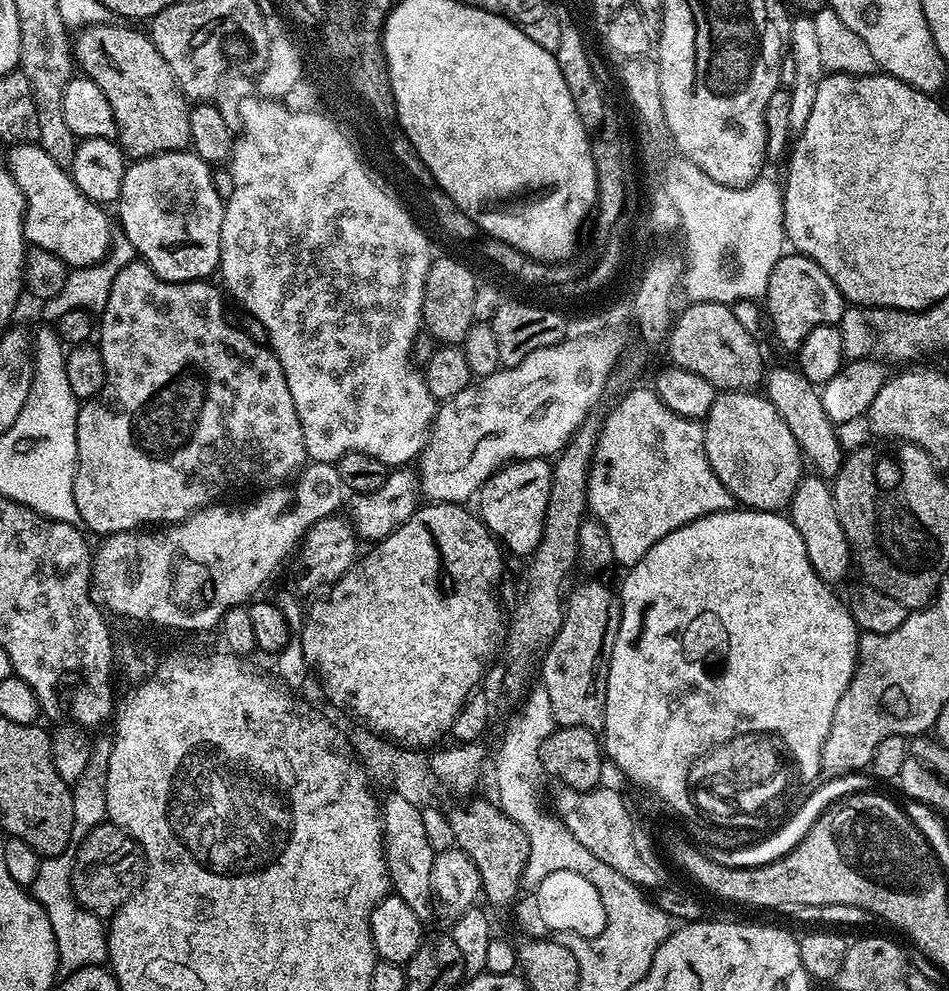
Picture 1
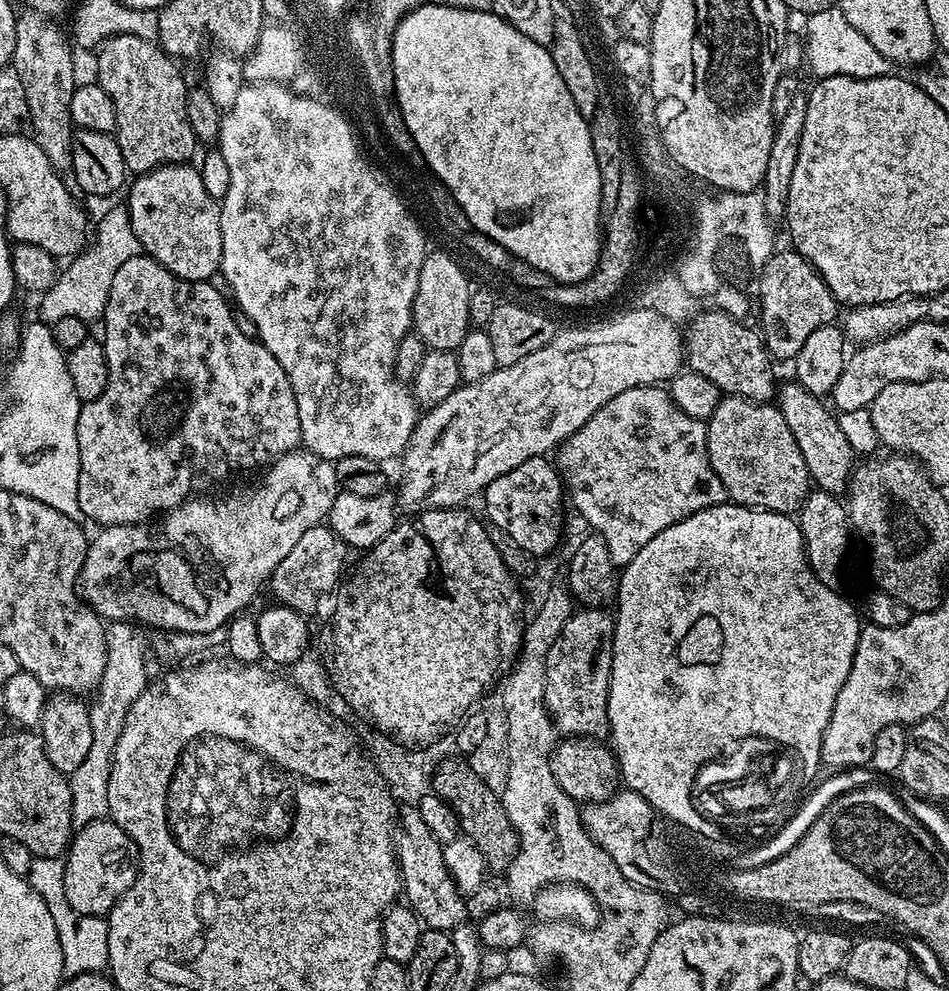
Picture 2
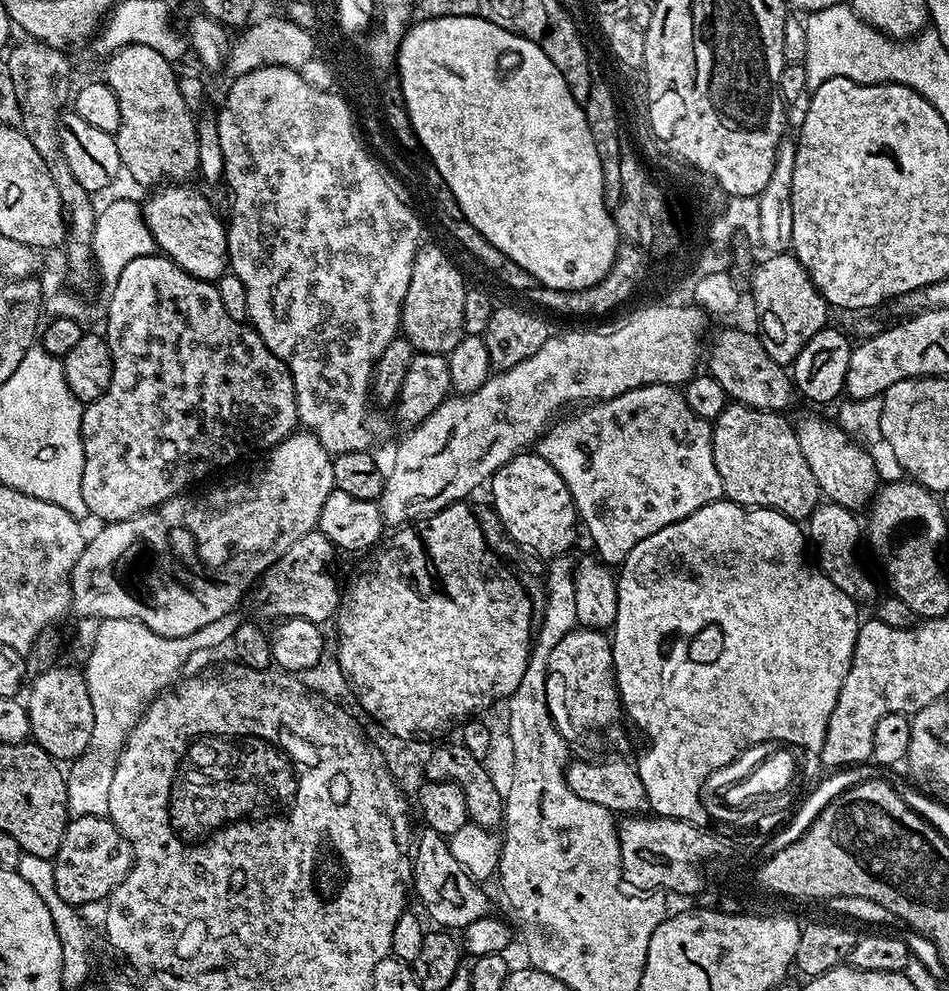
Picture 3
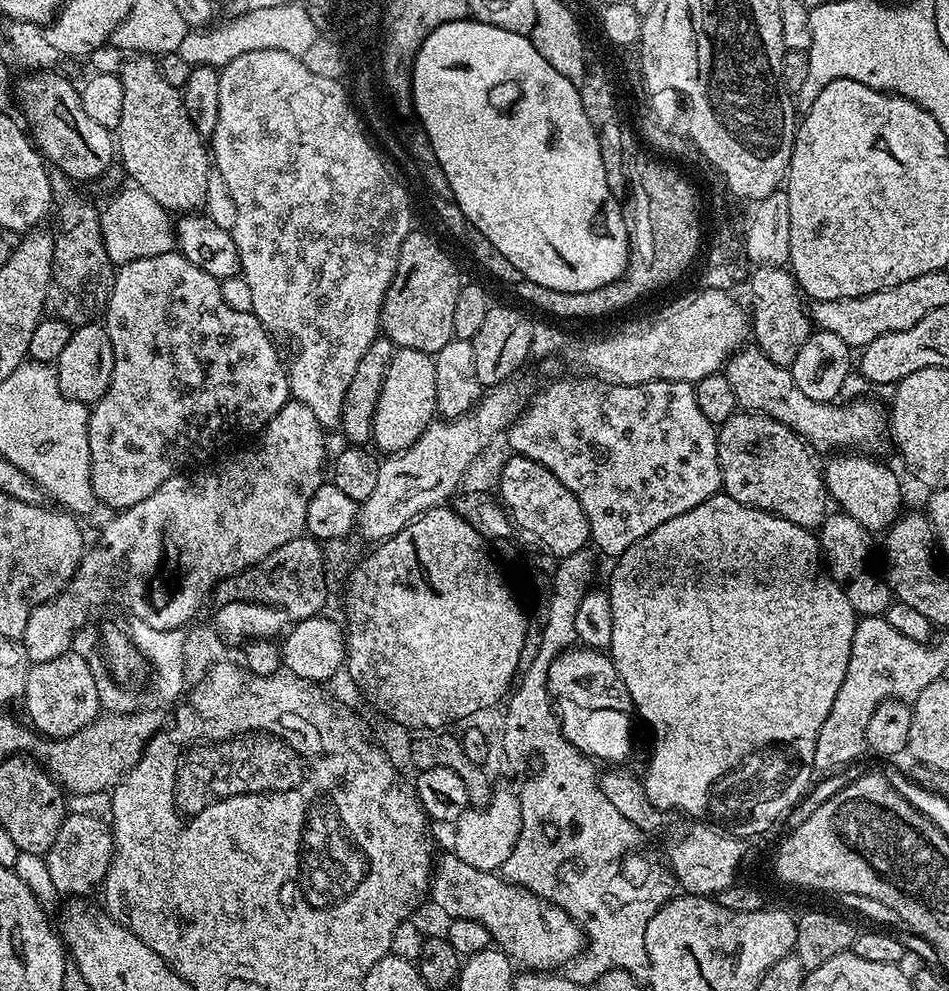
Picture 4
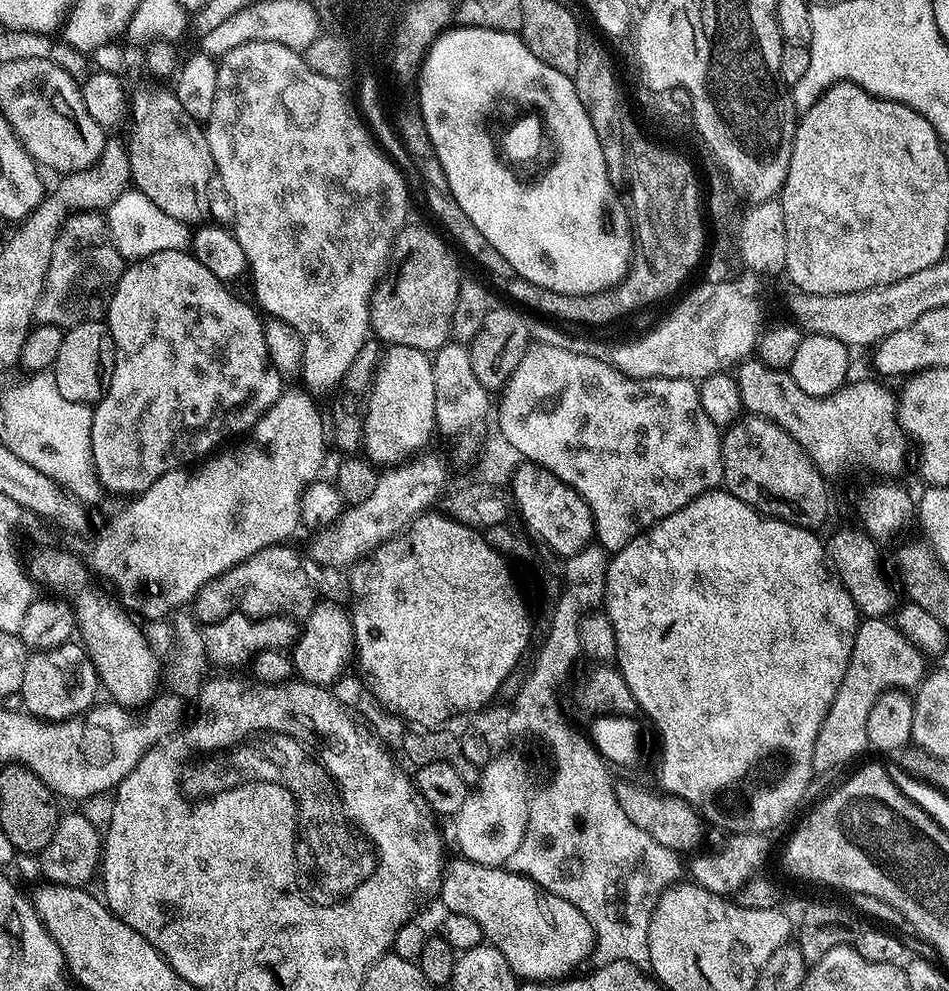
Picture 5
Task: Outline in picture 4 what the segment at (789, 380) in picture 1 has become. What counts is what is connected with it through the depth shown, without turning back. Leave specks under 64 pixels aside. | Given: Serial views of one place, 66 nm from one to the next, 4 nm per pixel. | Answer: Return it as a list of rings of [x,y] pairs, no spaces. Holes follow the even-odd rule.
[[[836,454],[827,465],[823,465],[824,484],[828,487],[828,495],[834,501],[835,507],[839,511],[845,512],[854,522],[862,522],[862,526],[867,532],[873,534],[883,533],[891,524],[902,515],[905,507],[904,496],[900,493],[900,480],[884,464],[879,464],[868,454]]]

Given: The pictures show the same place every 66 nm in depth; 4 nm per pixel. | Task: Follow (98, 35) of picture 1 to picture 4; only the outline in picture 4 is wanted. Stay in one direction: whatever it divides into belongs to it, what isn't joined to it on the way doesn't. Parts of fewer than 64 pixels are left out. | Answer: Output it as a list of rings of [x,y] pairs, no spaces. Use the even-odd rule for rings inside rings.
[[[140,54],[121,67],[118,75],[122,82],[122,122],[118,129],[118,160],[124,163],[133,185],[141,188],[158,206],[170,214],[196,214],[208,200],[208,168],[210,172],[210,148],[205,137],[198,134],[194,122],[186,114],[181,89],[175,88],[161,72],[155,59]]]

